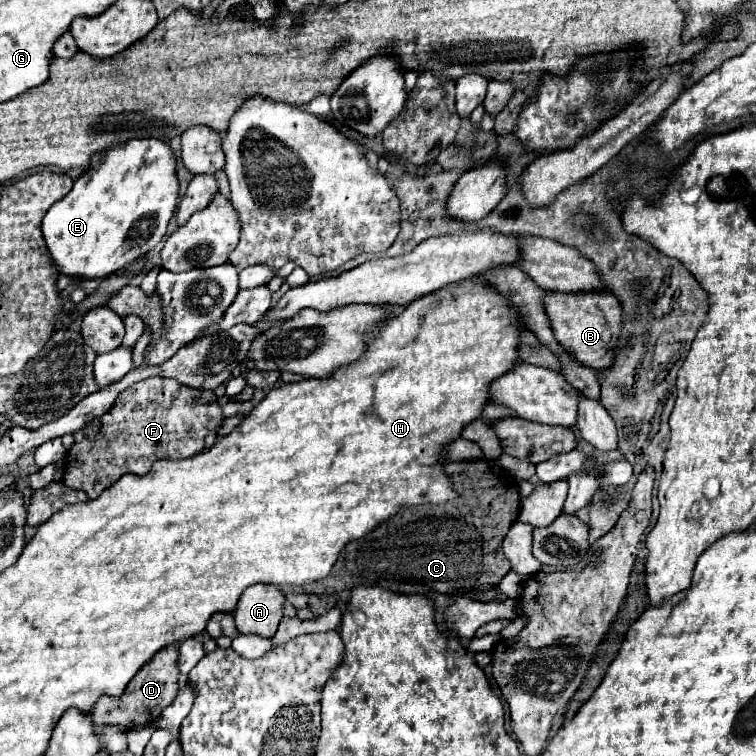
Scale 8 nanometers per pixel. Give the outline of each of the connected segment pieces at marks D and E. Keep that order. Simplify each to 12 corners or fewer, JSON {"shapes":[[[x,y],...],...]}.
{"shapes":[[[179,647],[155,653],[119,699],[101,697],[93,733],[151,725],[177,695]],[[131,139],[41,223],[53,265],[107,277],[165,237],[171,147]]]}

